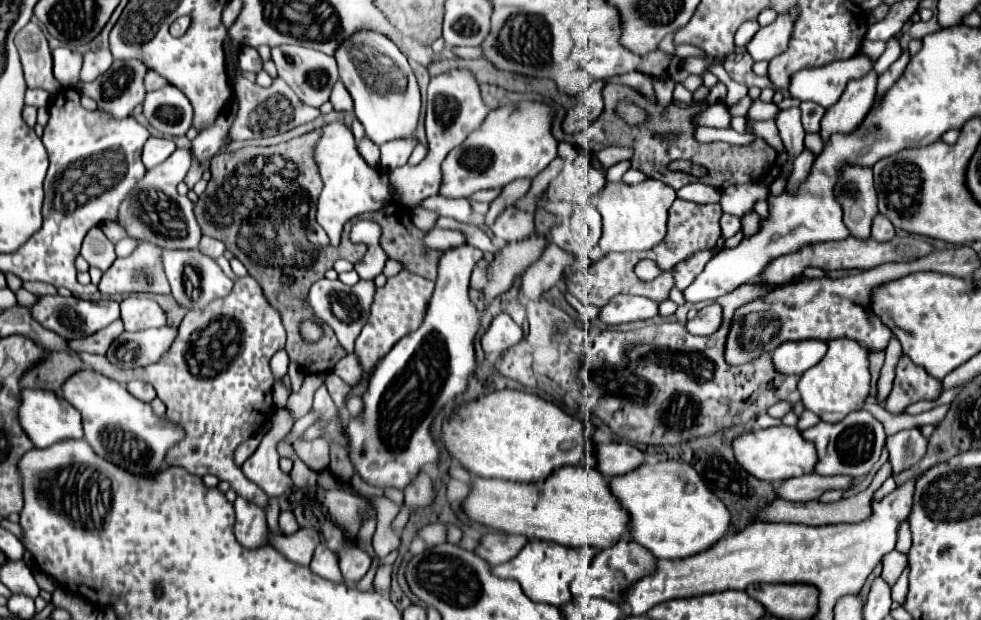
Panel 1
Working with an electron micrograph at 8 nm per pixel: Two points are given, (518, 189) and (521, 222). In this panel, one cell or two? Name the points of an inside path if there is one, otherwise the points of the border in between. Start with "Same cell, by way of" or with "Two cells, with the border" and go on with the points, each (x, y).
Two cells, with the border (489, 231), (490, 227), (496, 222), (496, 219), (505, 210), (507, 210), (507, 208), (510, 208), (511, 206), (515, 205)

